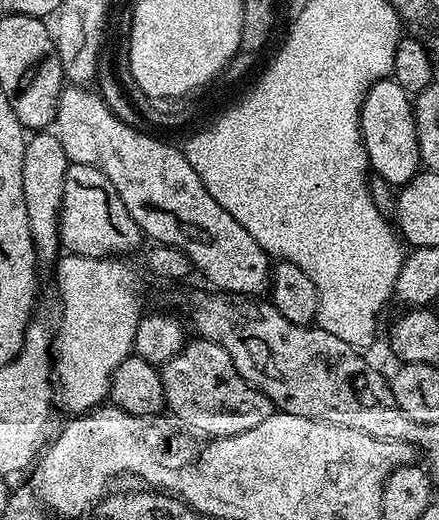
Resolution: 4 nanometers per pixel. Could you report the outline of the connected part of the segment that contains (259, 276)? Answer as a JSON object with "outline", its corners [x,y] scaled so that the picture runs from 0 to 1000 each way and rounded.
{"outline":[[[155,162],[134,179],[121,252],[148,283],[155,312],[210,317],[276,375],[285,406],[312,429],[328,458],[355,471],[403,475],[428,494],[442,523],[481,546],[478,554],[538,567],[590,567],[610,554],[622,515],[620,496],[601,479],[467,367],[467,352],[440,329],[424,292],[396,287],[298,240],[287,240],[205,169]]]}

